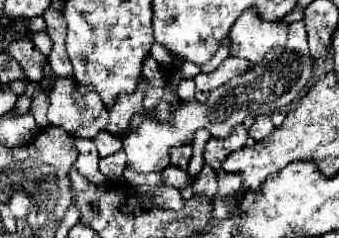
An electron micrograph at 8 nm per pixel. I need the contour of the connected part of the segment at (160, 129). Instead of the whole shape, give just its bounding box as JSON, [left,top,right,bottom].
[122,22,314,172]

